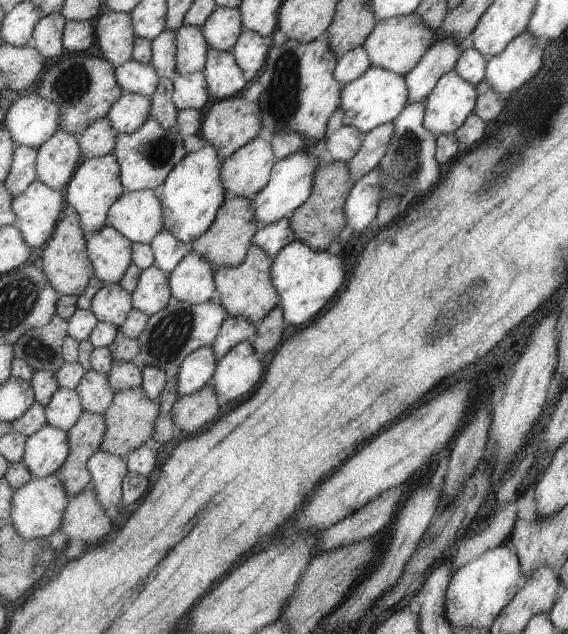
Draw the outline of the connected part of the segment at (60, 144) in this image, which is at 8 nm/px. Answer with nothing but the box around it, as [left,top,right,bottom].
[37,129,81,190]

